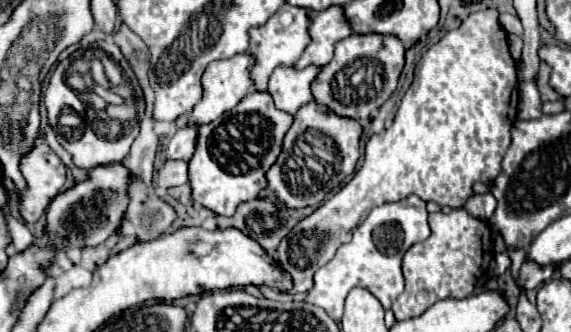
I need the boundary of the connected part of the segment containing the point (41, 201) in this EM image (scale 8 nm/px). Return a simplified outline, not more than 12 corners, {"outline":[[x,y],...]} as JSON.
{"outline":[[39,136],[21,160],[21,214],[37,222],[67,168]]}

